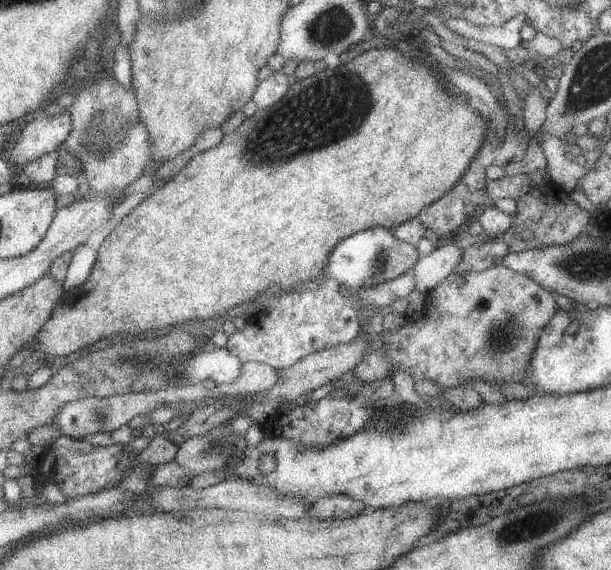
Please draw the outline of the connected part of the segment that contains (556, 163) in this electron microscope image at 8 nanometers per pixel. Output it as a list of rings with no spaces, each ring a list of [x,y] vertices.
[[[543,131],[538,132],[537,138],[544,156],[547,158],[549,181],[570,194],[580,184],[587,168],[577,164],[575,159],[567,158],[566,141],[557,139],[555,135],[543,133]]]

